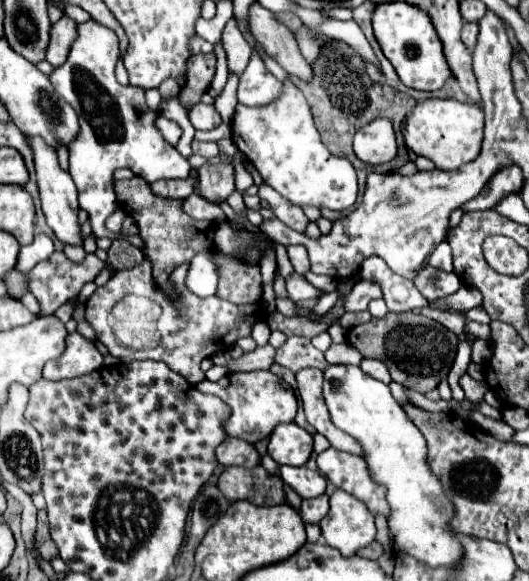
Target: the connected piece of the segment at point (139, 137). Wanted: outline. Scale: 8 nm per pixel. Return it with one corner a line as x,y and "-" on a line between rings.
85,22
79,24
79,36
71,46
69,58
61,68
49,76
55,90
71,102
79,114
79,136
69,146
69,174
79,192
79,206
89,214
93,234
109,240
125,240
141,248
139,234
125,236
121,232
109,232
105,228
105,218
109,218
117,206
113,194
113,172
117,168
129,168
133,174
155,182
161,178
187,178
189,162
161,136
155,120
159,118
157,110
151,110
145,102
145,90
139,86
121,86
115,80
115,62
119,56
119,38
117,34
99,24

